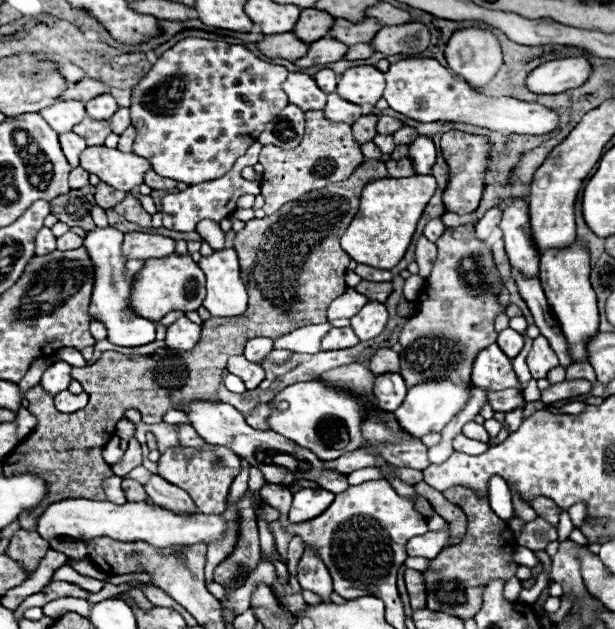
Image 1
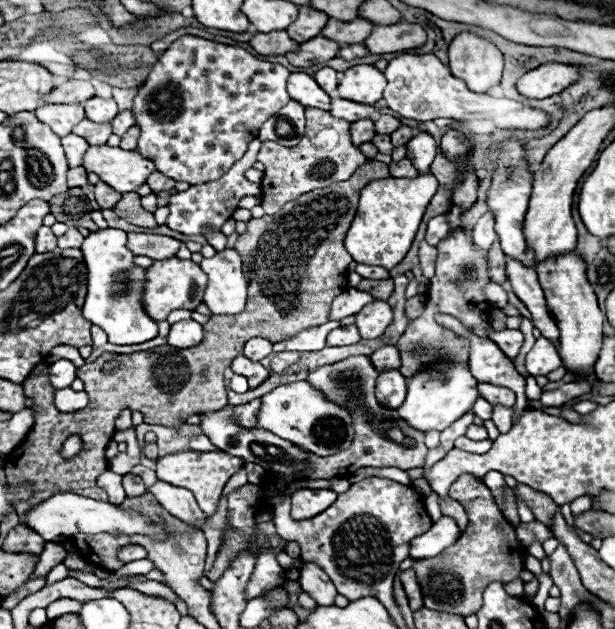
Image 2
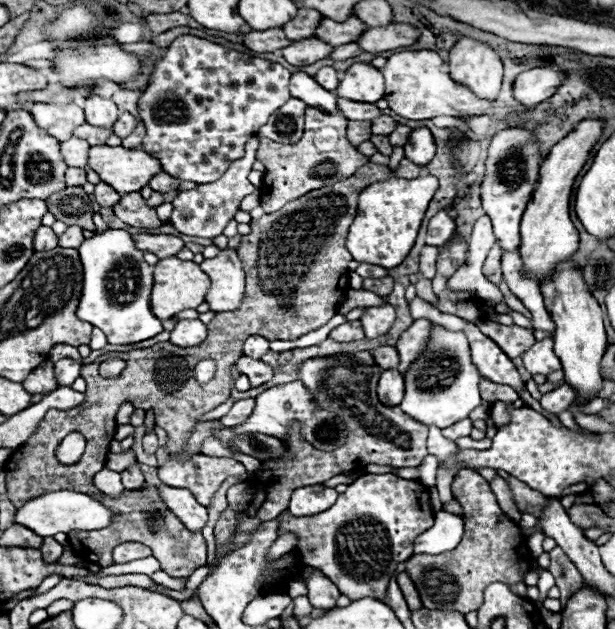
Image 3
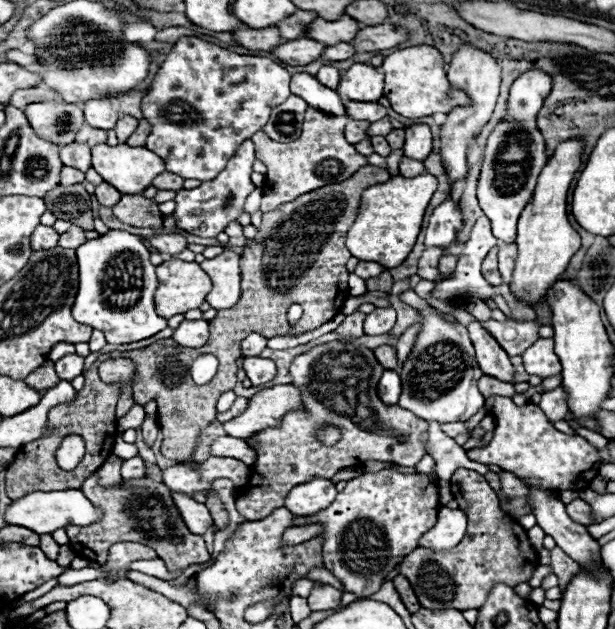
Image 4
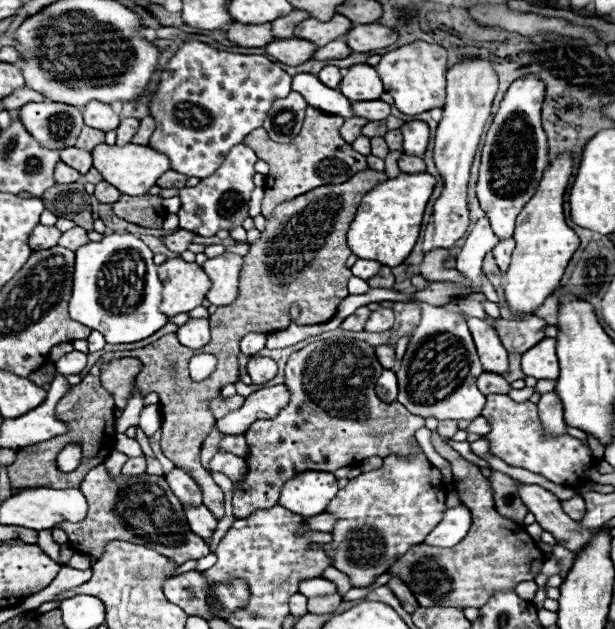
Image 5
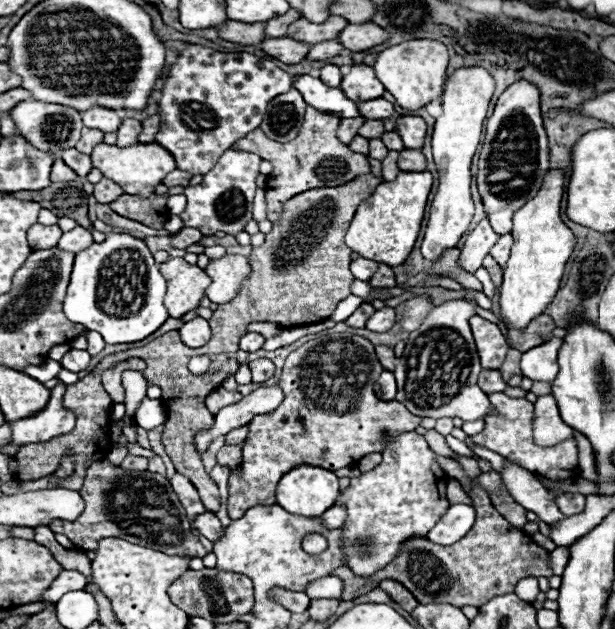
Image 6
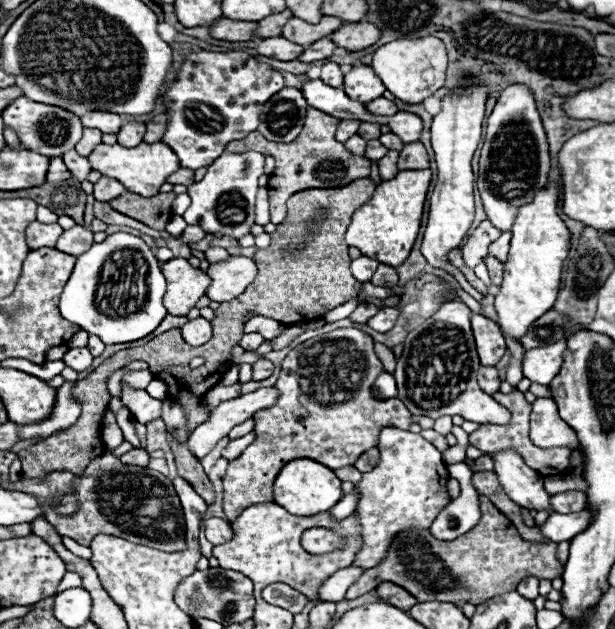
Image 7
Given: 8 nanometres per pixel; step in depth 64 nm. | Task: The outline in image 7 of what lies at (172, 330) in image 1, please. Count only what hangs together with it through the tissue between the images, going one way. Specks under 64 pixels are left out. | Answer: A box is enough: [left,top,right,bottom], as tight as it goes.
[182,318,212,346]

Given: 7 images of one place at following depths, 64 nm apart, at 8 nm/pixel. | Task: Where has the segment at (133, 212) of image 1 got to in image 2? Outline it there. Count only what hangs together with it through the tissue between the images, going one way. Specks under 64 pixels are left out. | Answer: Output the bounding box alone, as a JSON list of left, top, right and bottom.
[114,192,156,228]

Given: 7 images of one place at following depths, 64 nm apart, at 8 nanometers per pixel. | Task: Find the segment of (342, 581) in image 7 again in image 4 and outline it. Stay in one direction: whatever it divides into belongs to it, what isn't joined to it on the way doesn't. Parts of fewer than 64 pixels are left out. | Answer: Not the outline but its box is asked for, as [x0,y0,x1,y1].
[292,578,314,598]

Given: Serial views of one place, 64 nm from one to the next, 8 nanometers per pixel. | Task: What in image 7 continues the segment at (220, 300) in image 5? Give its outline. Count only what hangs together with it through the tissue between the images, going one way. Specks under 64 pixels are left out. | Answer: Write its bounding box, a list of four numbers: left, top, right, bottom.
[206,256,256,302]

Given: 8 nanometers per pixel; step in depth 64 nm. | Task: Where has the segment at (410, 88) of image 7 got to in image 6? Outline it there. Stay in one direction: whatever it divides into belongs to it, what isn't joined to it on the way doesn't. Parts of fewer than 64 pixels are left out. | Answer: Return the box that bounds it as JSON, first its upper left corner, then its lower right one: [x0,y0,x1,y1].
[374,40,448,112]

